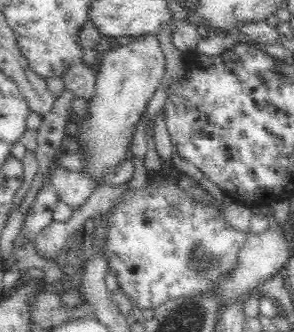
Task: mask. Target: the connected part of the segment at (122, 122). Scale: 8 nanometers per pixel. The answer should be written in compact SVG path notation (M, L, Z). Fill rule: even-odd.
M138 35L129 45L104 52L101 69L95 74L95 95L89 100L90 117L82 120L79 128L71 126L69 132L80 143L81 151L90 154L90 162L82 171L91 172L98 186L116 164L127 158L136 122L160 86L164 70L164 53L156 35Z

